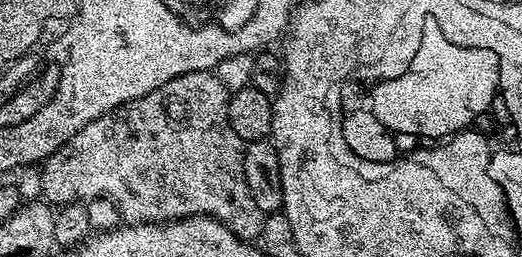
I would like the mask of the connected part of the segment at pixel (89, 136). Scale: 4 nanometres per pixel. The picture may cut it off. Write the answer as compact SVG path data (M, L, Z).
M214 71L210 72L190 72L181 74L181 78L173 78L173 82L165 82L165 86L157 86L149 94L137 98L133 102L125 102L117 106L113 111L101 114L89 122L88 125L81 127L77 134L73 134L67 142L61 146L57 154L53 154L50 164L47 164L46 176L41 186L41 196L44 201L50 202L55 206L62 206L79 201L92 202L99 200L104 196L107 200L112 200L119 207L119 212L124 216L128 225L137 224L161 224L168 220L183 220L187 216L211 216L219 220L233 234L237 234L242 240L258 241L263 234L263 217L264 213L253 202L253 194L245 182L245 158L243 149L245 141L239 137L237 130L229 126L229 102L231 93L227 91L226 86L221 82L221 78L216 76Z

